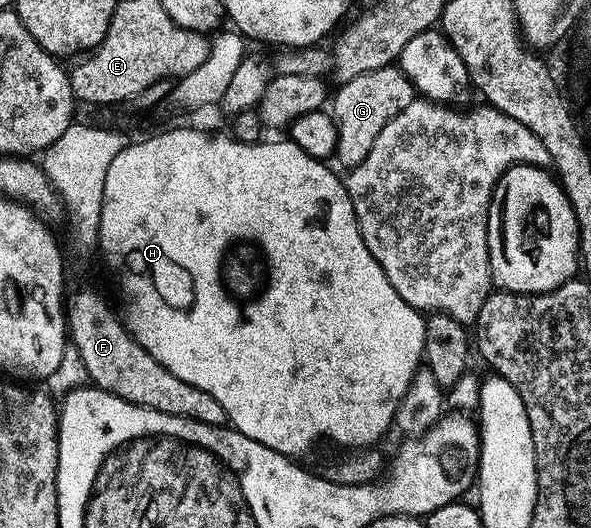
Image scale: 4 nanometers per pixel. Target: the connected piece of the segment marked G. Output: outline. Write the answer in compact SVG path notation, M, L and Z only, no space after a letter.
M395 65L373 69L373 73L361 74L360 77L355 77L342 84L338 90L339 92L336 95L334 92L333 95L333 103L335 99L333 122L339 138L335 146L334 158L339 159L343 169L350 169L361 165L361 161L365 161L365 157L369 157L369 149L373 149L373 141L377 141L377 133L381 133L381 129L385 129L385 125L389 125L389 121L393 121L393 117L397 117L397 113L401 113L401 109L405 109L405 105L409 105L417 98L417 92L414 85L405 77L405 73Z

